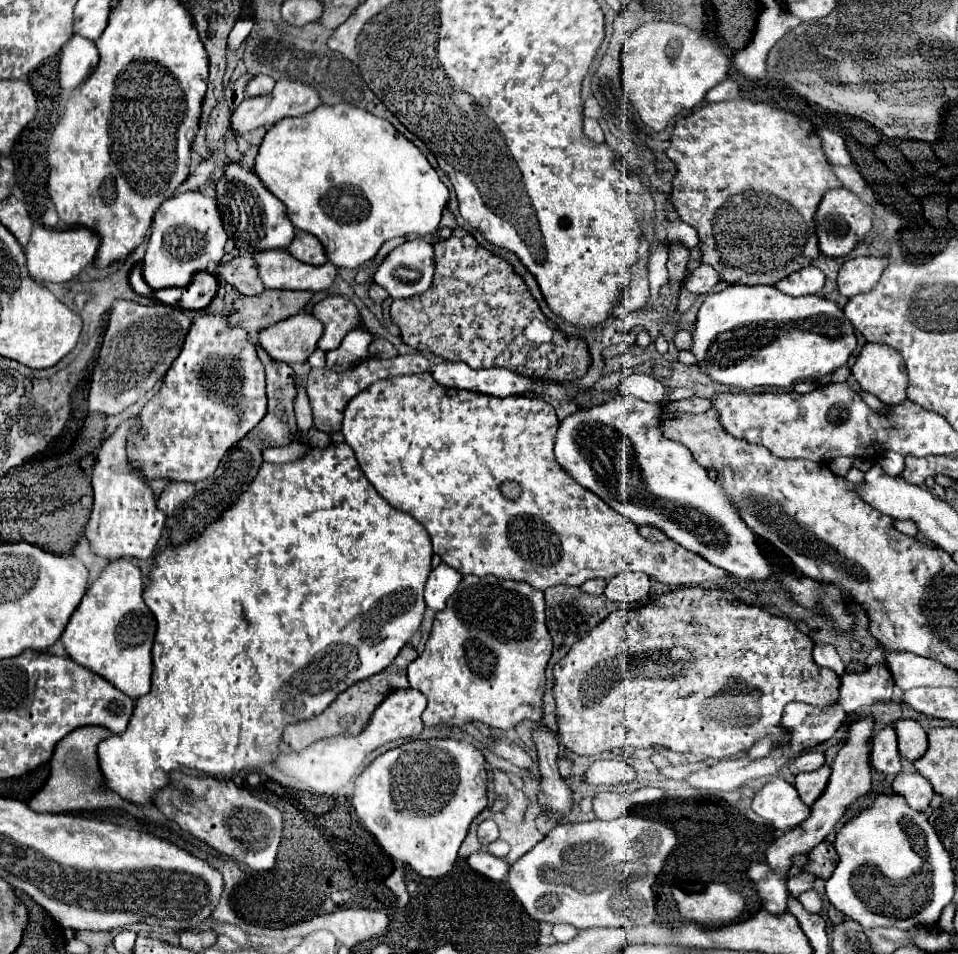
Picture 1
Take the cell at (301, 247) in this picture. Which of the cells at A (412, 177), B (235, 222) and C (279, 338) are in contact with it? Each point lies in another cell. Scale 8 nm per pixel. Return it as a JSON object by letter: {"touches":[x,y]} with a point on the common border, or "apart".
{"A":{"touches":[317,239]},"B":{"touches":[291,240]},"C":"apart"}

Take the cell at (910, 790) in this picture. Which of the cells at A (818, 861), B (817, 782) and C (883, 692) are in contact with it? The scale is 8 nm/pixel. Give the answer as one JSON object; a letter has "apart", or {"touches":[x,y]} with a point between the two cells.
{"A":"apart","B":"apart","C":"apart"}

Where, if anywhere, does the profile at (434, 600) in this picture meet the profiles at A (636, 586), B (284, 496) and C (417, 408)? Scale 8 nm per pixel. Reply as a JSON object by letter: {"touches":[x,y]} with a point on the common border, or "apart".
{"A":"apart","B":{"touches":[424,587]},"C":{"touches":[452,567]}}

